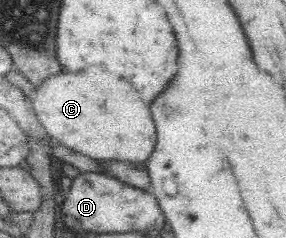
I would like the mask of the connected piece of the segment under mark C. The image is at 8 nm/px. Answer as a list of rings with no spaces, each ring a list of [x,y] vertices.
[[[86,66],[80,72],[60,72],[46,77],[35,87],[31,107],[35,117],[50,139],[74,152],[94,160],[117,160],[143,163],[156,143],[154,124],[148,106],[142,104],[136,90],[116,74],[106,72],[102,66]]]

